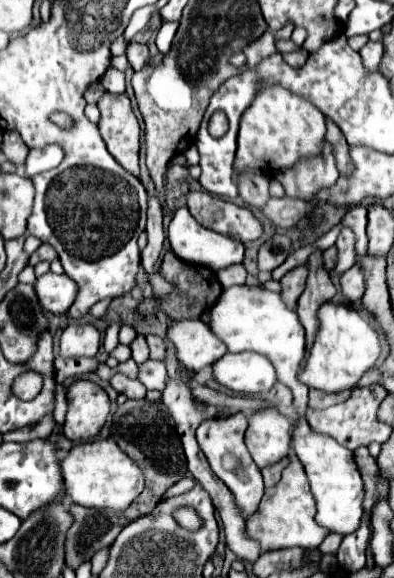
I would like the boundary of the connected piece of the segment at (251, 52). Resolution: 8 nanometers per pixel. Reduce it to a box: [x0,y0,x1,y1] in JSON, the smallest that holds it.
[243,30,275,68]

